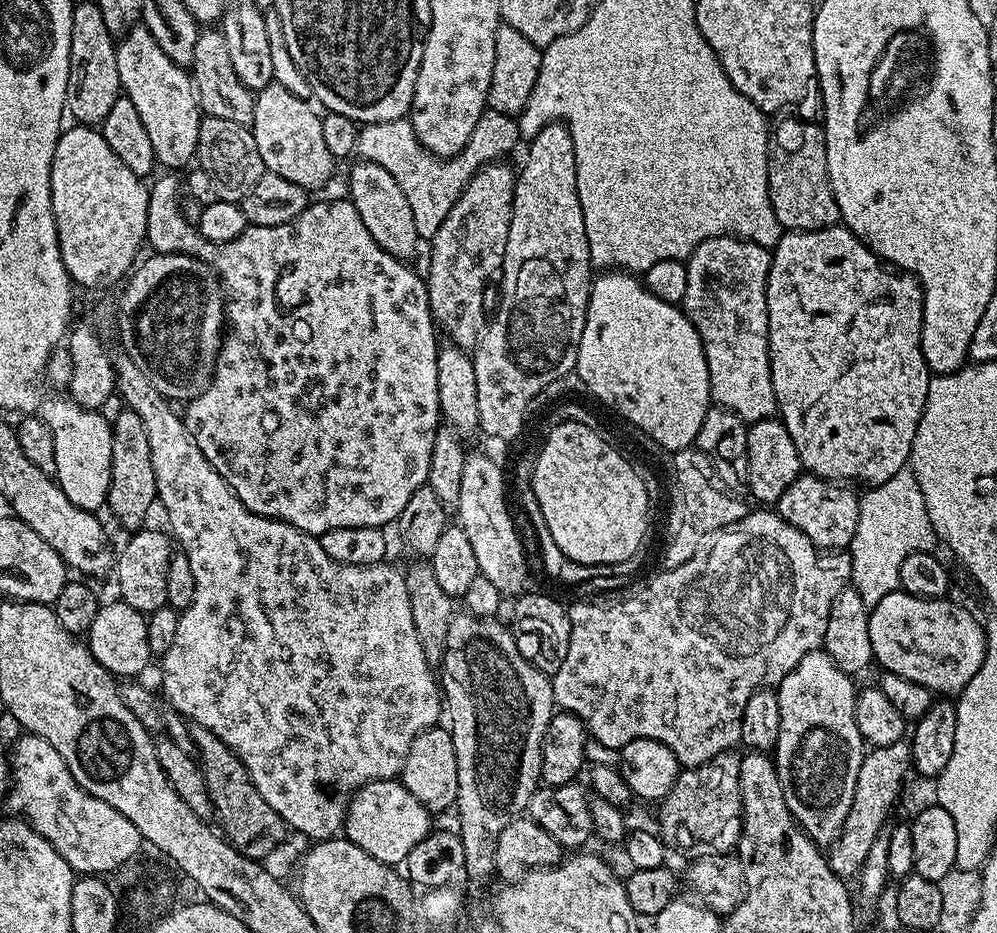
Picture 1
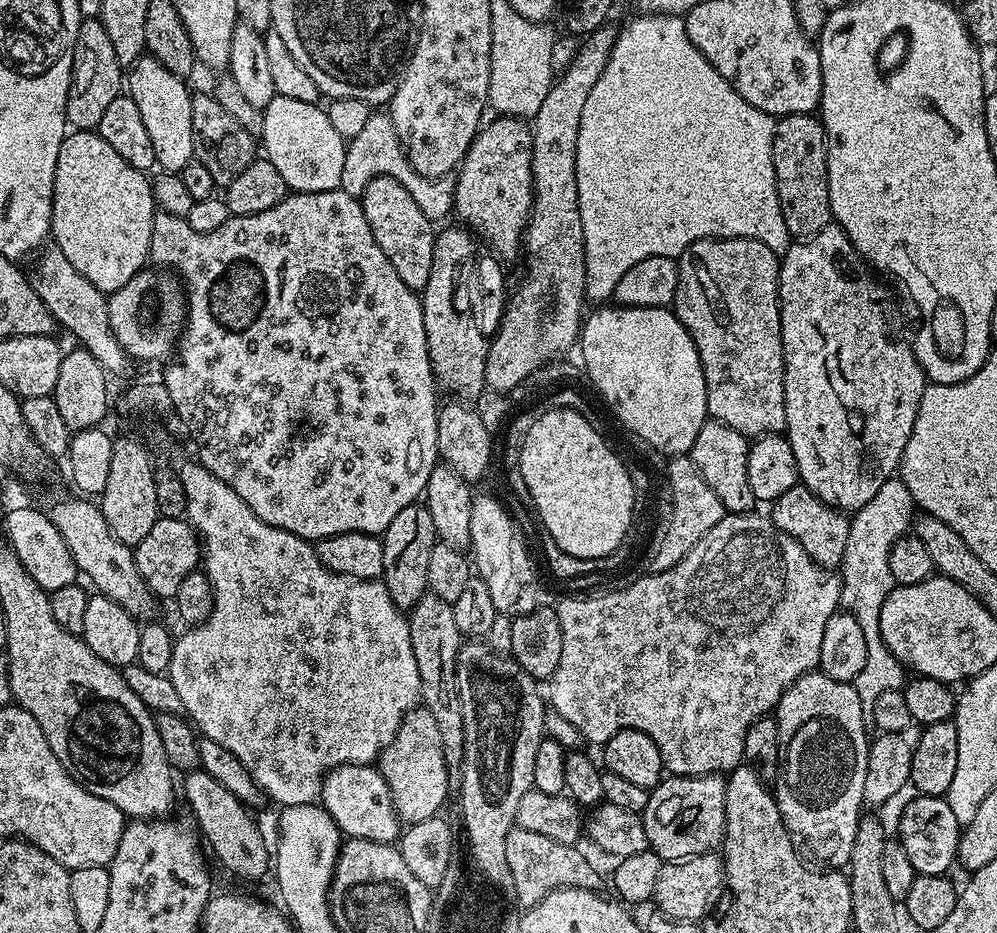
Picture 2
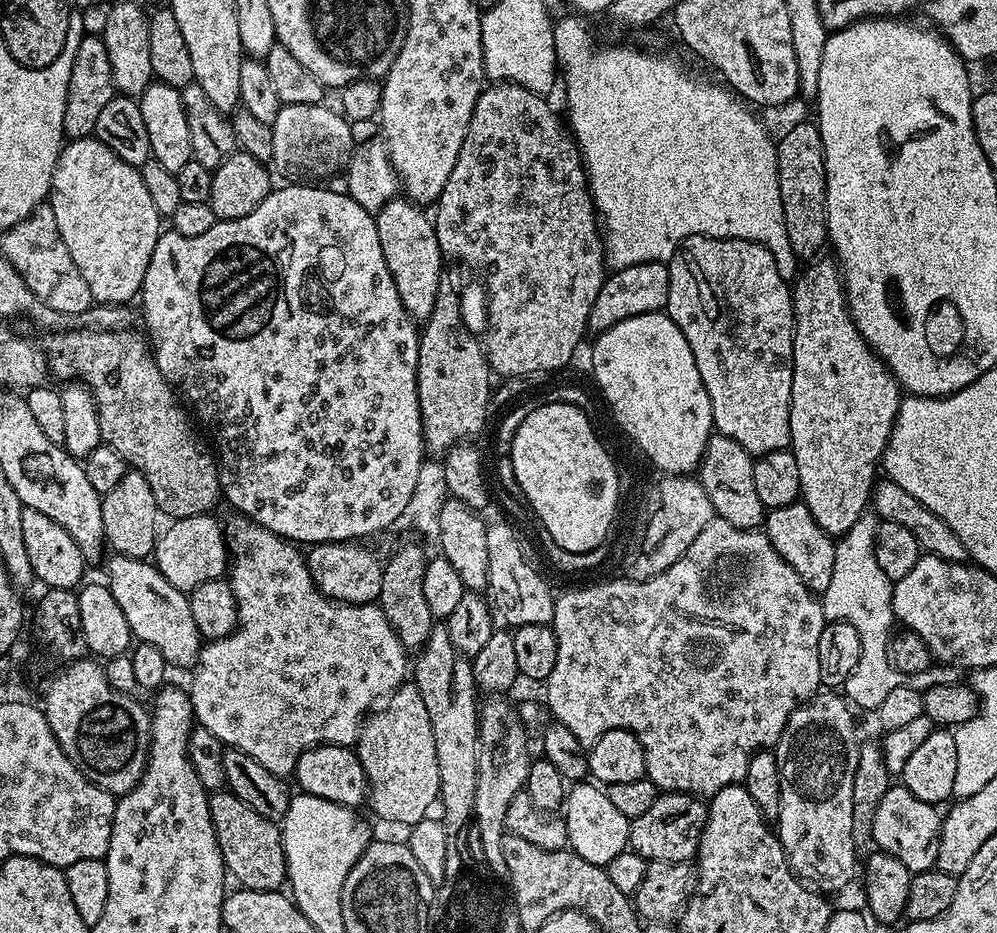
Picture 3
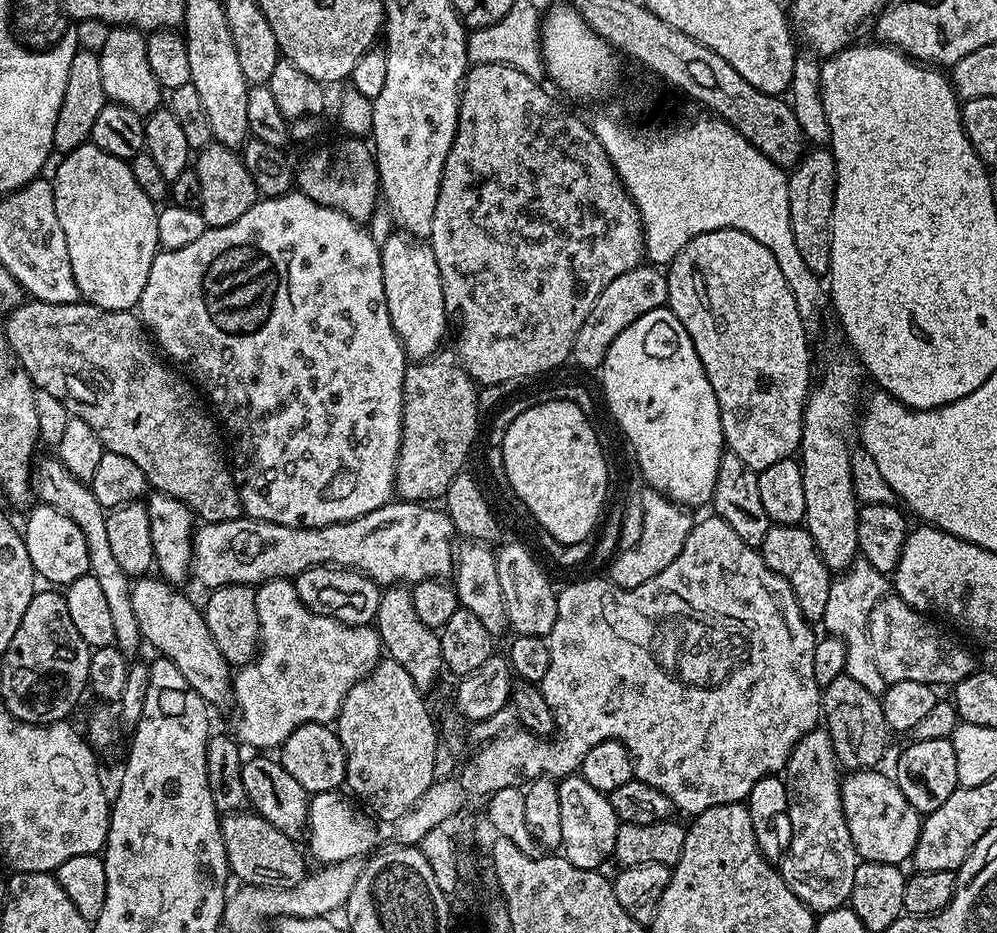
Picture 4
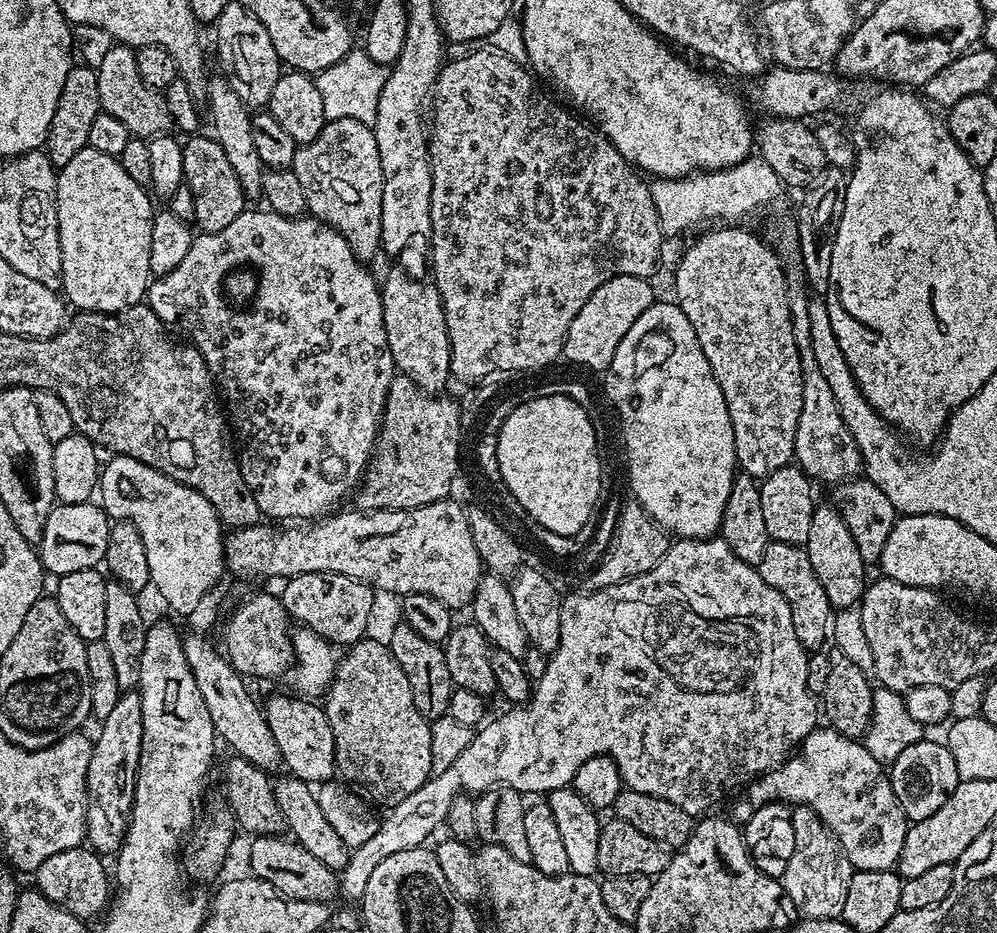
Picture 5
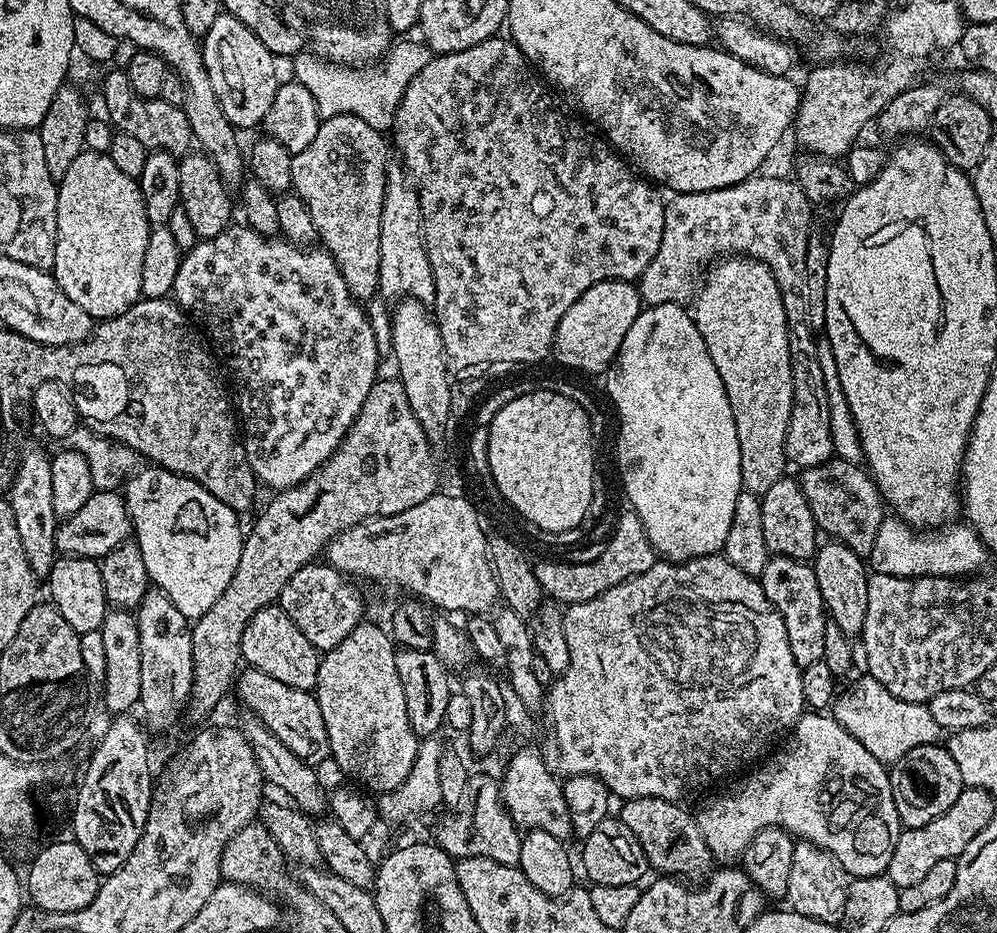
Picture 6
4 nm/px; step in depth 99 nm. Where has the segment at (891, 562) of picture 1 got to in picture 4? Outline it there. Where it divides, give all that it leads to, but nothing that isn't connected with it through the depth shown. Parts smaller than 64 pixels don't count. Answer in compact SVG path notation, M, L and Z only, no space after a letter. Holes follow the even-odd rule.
M857 558L853 560L852 565L833 579L826 601L826 614L822 621L823 631L827 635L837 636L846 646L845 673L854 678L863 689L870 690L870 694L876 697L884 695L886 685L882 673L878 670L878 665L874 662L874 650L870 646L868 623L876 603L883 596L889 595L889 592L889 577L883 572L874 570L870 562Z

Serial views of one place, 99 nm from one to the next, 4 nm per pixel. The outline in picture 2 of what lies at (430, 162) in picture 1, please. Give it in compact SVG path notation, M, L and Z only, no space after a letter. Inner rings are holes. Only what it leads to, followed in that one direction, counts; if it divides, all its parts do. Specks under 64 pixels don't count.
M369 114L363 130L354 134L352 140L347 141L339 191L359 198L364 195L364 187L376 176L389 176L394 178L394 182L402 182L402 186L406 186L410 198L414 198L415 204L421 208L422 214L426 214L426 218L430 221L439 222L447 212L449 215L453 211L452 203L456 193L455 179L448 176L433 178L418 174L418 170L414 170L414 166L410 166L408 153L394 130L391 115L388 114L384 114L384 116Z

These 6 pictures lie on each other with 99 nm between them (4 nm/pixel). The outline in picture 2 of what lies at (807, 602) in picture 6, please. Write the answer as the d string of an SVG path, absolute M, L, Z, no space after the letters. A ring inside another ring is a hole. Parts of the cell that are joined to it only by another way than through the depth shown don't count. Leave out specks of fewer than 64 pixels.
M796 483L786 490L777 500L771 501L770 519L778 530L790 534L810 554L819 568L835 569L842 562L846 550L846 538L850 538L851 519L841 509L832 508L816 497L806 485Z

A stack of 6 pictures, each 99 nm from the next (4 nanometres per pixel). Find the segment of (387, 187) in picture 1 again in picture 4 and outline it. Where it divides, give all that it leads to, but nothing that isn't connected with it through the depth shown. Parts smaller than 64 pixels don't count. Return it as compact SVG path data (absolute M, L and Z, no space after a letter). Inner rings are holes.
M396 230L393 233L380 244L386 310L390 310L390 322L403 344L405 357L415 362L441 349L444 335L448 332L450 305L444 298L442 278L431 243L407 232Z

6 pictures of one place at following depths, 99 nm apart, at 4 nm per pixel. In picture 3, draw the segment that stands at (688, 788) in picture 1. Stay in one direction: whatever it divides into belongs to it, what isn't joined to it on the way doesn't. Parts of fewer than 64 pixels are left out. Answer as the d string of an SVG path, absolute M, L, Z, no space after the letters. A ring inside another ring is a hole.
M688 792L663 793L654 806L646 810L646 814L638 814L638 818L630 821L628 848L649 862L661 860L682 864L691 861L700 845L707 817L708 805L701 797L692 796Z

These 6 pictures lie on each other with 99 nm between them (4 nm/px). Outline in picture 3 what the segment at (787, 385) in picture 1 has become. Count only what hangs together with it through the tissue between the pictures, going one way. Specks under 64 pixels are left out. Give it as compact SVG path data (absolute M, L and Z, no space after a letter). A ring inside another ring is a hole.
M813 259L791 285L796 324L792 327L790 450L798 462L803 504L828 536L839 538L869 507L902 389L856 329L837 261L824 259Z

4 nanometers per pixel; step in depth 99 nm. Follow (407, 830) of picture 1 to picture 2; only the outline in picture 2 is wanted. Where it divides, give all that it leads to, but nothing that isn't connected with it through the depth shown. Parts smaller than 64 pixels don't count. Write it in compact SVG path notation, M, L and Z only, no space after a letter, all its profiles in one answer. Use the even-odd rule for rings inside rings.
M343 764L332 769L324 777L319 803L340 827L341 833L353 840L390 844L402 831L402 821L396 814L390 786L386 786L386 778L382 778L379 767L372 764Z

